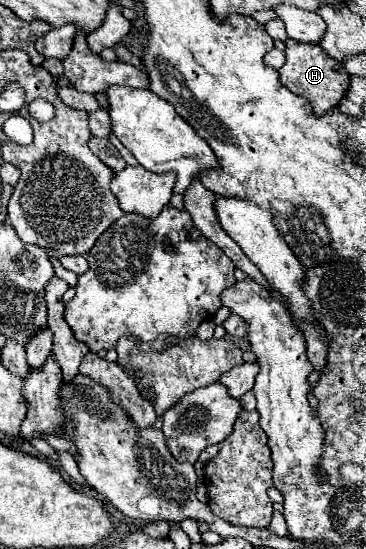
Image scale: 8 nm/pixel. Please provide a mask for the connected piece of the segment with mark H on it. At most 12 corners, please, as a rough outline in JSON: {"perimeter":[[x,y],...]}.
{"perimeter":[[288,38],[280,82],[318,116],[344,98],[350,74],[320,44]]}

